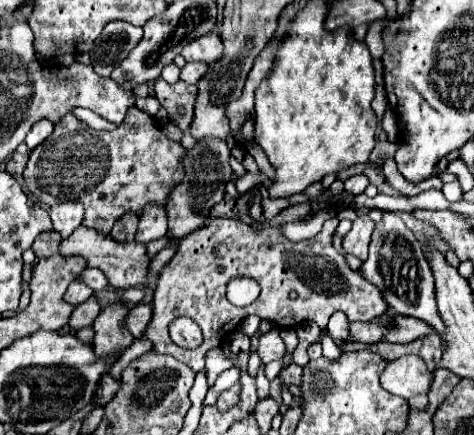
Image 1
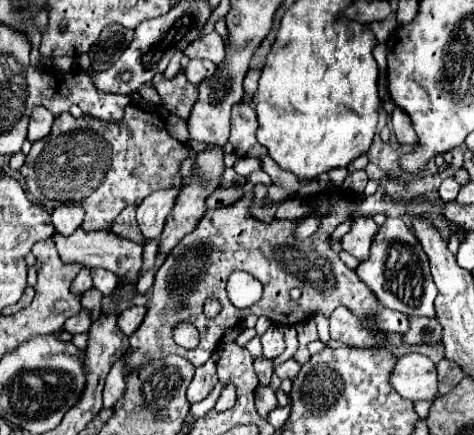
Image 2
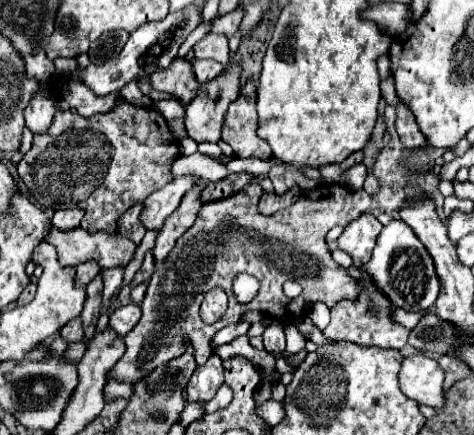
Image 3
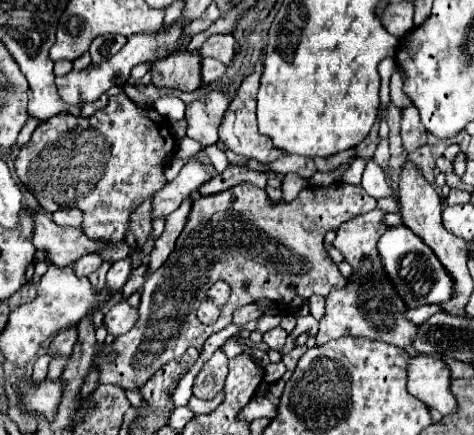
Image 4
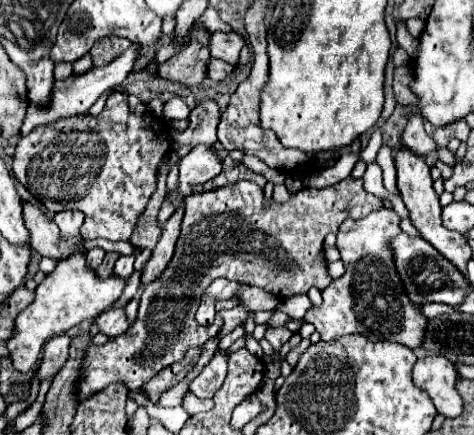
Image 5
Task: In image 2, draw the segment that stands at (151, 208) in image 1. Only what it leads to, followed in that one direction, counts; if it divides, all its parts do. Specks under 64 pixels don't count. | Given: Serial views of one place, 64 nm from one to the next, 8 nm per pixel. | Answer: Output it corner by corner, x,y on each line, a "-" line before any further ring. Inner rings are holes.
180,186
178,188
170,188
170,190
152,192
138,206
138,224
140,224
140,232
142,232
144,240
160,238
160,234
164,230
166,216
172,210
178,192
180,192

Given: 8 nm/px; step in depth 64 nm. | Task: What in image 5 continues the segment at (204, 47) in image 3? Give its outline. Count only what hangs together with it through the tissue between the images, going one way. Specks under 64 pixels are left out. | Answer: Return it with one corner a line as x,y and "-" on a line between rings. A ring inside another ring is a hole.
212,32
208,50
212,58
220,58
228,64
238,64
240,48
244,46
244,38
236,32

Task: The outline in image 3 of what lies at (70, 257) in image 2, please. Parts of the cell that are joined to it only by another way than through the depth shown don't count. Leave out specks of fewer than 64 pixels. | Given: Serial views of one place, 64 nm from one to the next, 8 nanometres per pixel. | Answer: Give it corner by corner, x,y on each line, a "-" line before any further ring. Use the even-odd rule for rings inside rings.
52,228
50,234
44,238
44,242
52,244
56,248
58,260
62,266
76,266
76,264
94,260
100,268
124,268
134,258
134,252
138,248
132,240
128,240
122,234
108,234
108,232
90,234
90,232
84,232
84,228
74,228
70,232

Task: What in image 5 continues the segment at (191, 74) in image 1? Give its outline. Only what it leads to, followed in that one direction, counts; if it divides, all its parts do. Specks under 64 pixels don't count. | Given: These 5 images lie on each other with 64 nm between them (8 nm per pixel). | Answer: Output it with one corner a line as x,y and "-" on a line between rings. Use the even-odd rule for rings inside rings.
216,58
208,60
208,78
212,78
212,80
224,80
232,72
234,72
232,64
226,64
226,62
216,60

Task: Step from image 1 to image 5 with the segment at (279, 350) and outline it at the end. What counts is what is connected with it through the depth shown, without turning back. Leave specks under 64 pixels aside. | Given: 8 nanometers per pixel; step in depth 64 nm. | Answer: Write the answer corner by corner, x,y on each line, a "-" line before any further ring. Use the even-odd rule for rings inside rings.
268,328
266,330
266,340
272,344
274,350
280,350
280,346
290,340
290,336
292,336
292,332
286,328

